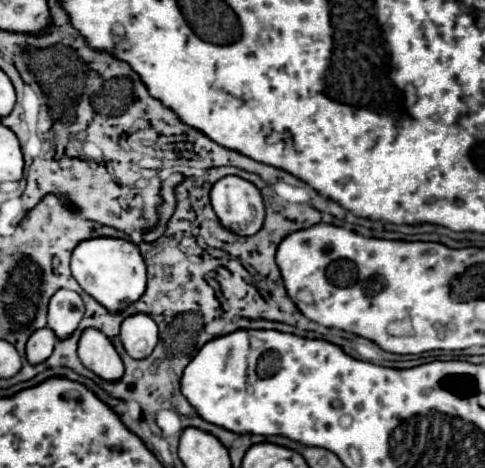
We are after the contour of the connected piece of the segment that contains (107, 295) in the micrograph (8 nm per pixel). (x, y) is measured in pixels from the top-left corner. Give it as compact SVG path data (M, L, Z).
M98 237L82 241L72 253L72 275L92 299L102 303L110 313L124 311L146 291L146 265L138 247L126 239Z

